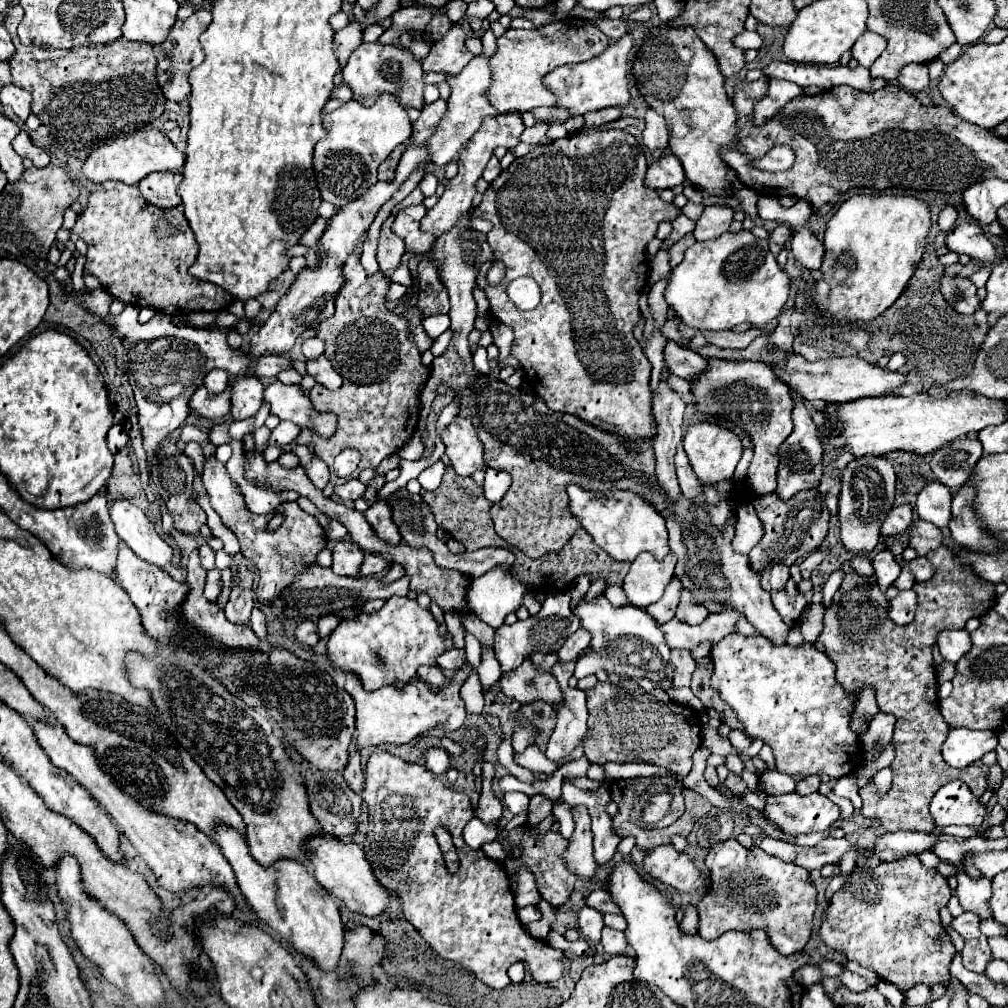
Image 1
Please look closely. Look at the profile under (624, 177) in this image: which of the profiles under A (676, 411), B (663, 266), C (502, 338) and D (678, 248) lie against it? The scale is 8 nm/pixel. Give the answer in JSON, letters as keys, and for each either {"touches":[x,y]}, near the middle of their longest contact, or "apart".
{"A":{"touches":[653,417]},"B":{"touches":[647,272]},"C":{"touches":[512,331]},"D":"apart"}

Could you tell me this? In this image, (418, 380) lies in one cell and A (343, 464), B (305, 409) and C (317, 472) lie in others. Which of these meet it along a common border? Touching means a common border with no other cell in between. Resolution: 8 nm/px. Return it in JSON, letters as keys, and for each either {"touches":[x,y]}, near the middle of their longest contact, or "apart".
{"A":{"touches":[356,466]},"B":{"touches":[322,412]},"C":{"touches":[324,463]}}

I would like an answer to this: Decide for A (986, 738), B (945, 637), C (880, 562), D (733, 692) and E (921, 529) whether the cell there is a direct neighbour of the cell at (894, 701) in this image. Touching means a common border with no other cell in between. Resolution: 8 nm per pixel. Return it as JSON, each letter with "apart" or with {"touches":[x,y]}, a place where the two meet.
{"A":{"touches":[946,761]},"B":{"touches":[946,629]},"C":{"touches":[878,584]},"D":{"touches":[834,672]},"E":{"touches":[935,549]}}

